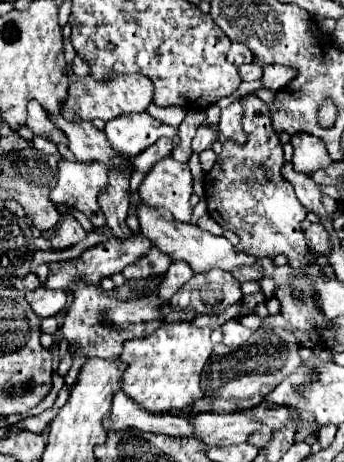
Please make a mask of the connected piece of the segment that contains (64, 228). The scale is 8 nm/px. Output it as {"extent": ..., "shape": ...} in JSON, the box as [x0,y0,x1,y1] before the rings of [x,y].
{"extent":[50,215,86,251],"shape":[[[68,215],[62,221],[62,225],[56,229],[50,243],[56,251],[62,251],[62,249],[68,249],[68,247],[74,247],[74,245],[82,243],[84,239],[86,239],[86,231],[82,229],[82,225],[72,215]]]}

